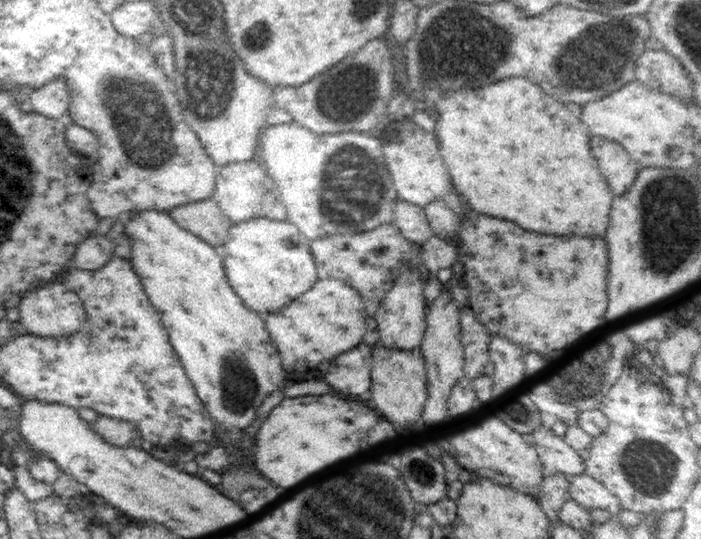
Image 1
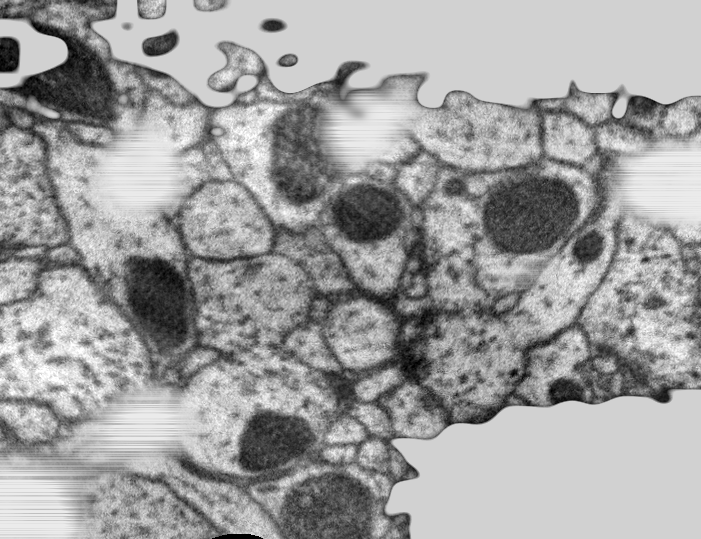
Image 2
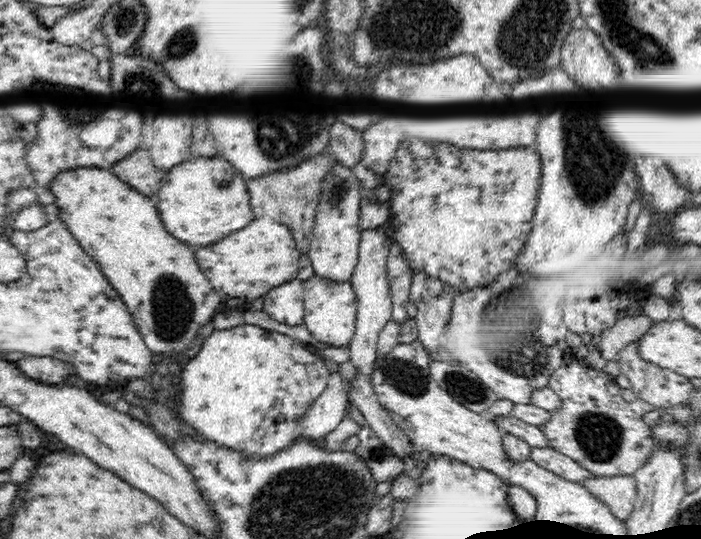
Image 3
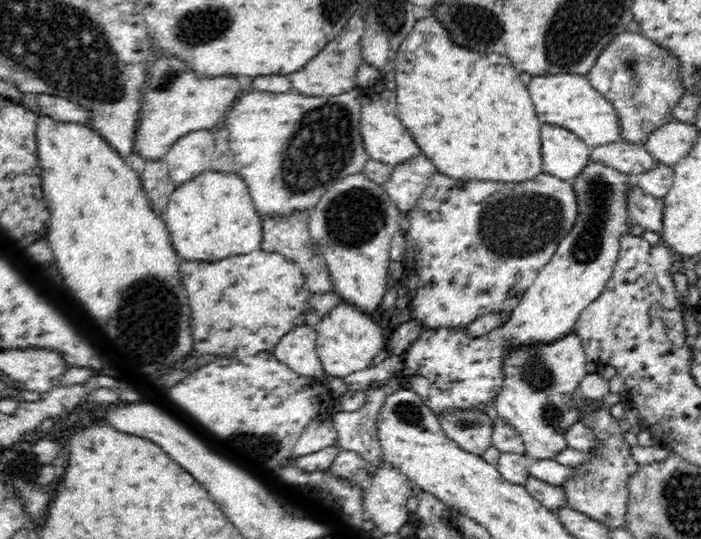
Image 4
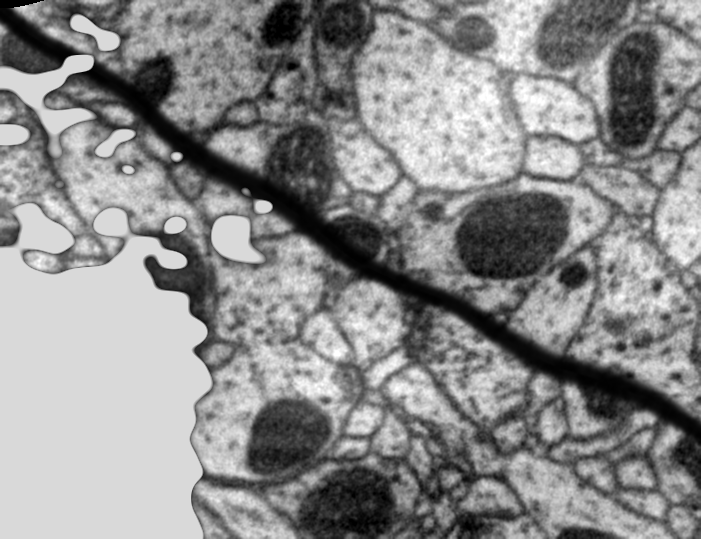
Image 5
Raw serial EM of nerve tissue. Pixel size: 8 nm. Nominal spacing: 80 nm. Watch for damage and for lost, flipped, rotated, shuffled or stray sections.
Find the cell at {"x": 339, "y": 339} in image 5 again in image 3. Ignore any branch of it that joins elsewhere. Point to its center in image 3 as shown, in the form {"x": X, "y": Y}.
{"x": 285, "y": 304}

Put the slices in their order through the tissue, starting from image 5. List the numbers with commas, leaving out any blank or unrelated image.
5, 2, 4, 3, 1

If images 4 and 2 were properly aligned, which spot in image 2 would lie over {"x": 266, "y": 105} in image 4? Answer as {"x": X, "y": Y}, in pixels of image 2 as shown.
{"x": 237, "y": 116}

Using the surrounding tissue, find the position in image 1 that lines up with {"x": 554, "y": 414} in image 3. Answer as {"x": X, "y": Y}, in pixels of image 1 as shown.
{"x": 605, "y": 442}

